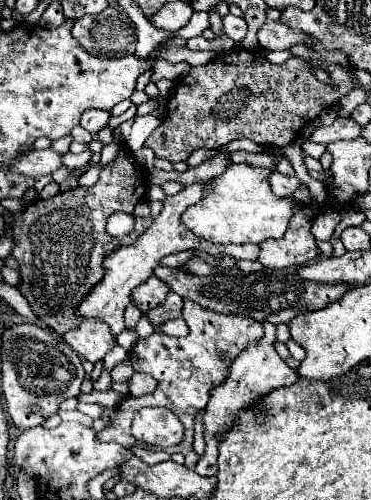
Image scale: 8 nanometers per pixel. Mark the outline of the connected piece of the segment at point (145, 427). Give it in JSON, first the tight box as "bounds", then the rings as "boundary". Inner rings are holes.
{"bounds":[132,407,184,447],"boundary":[[[144,407],[134,415],[132,437],[148,445],[170,447],[184,437],[184,427],[178,417],[166,407]]]}

